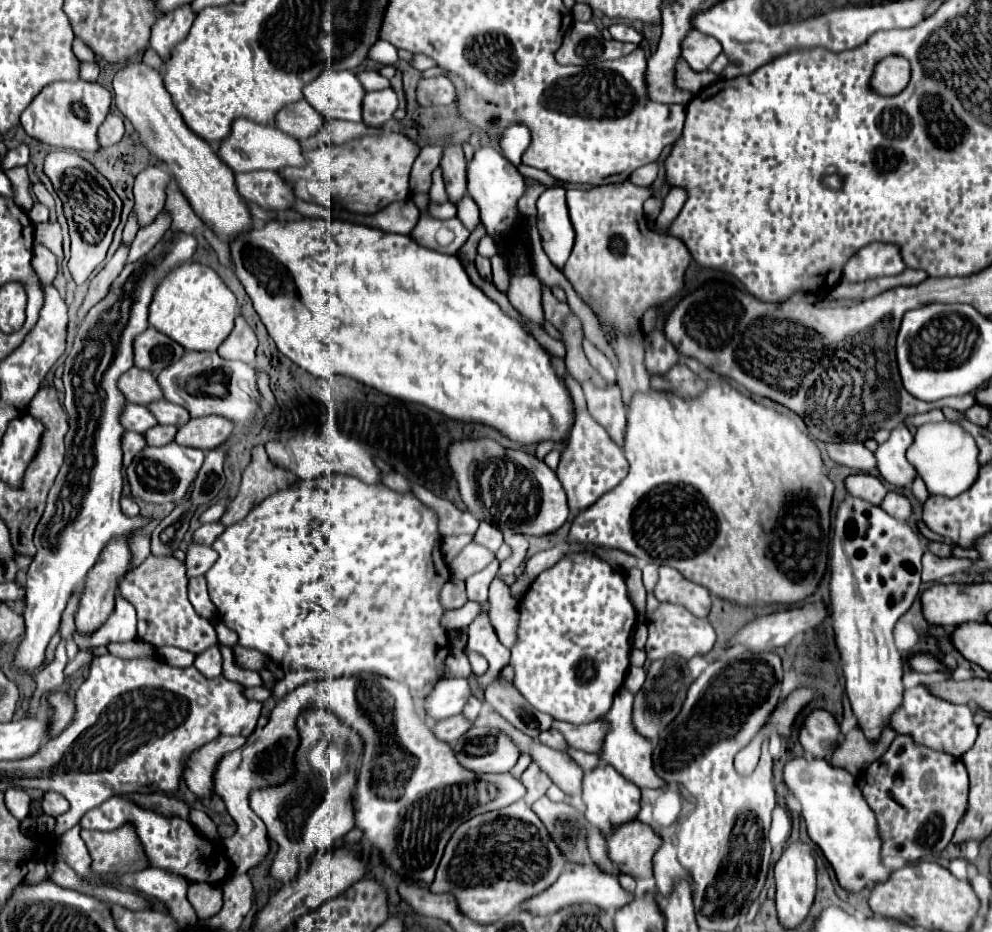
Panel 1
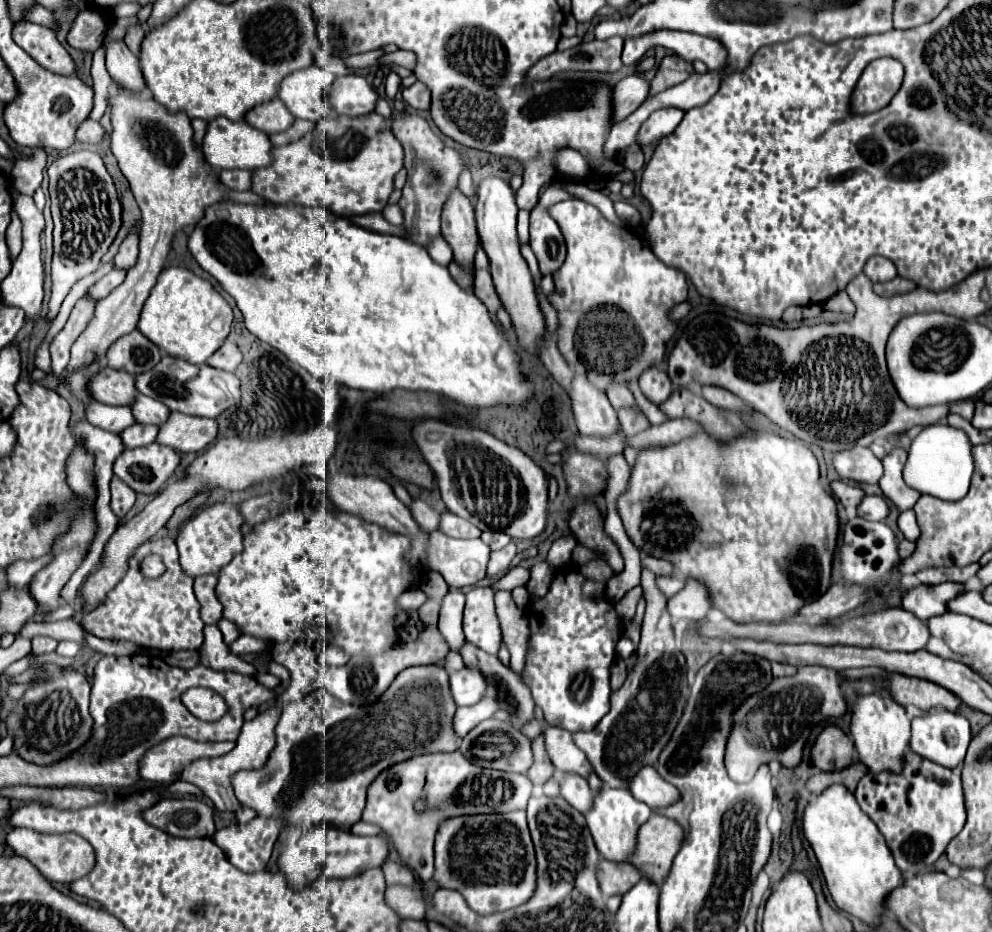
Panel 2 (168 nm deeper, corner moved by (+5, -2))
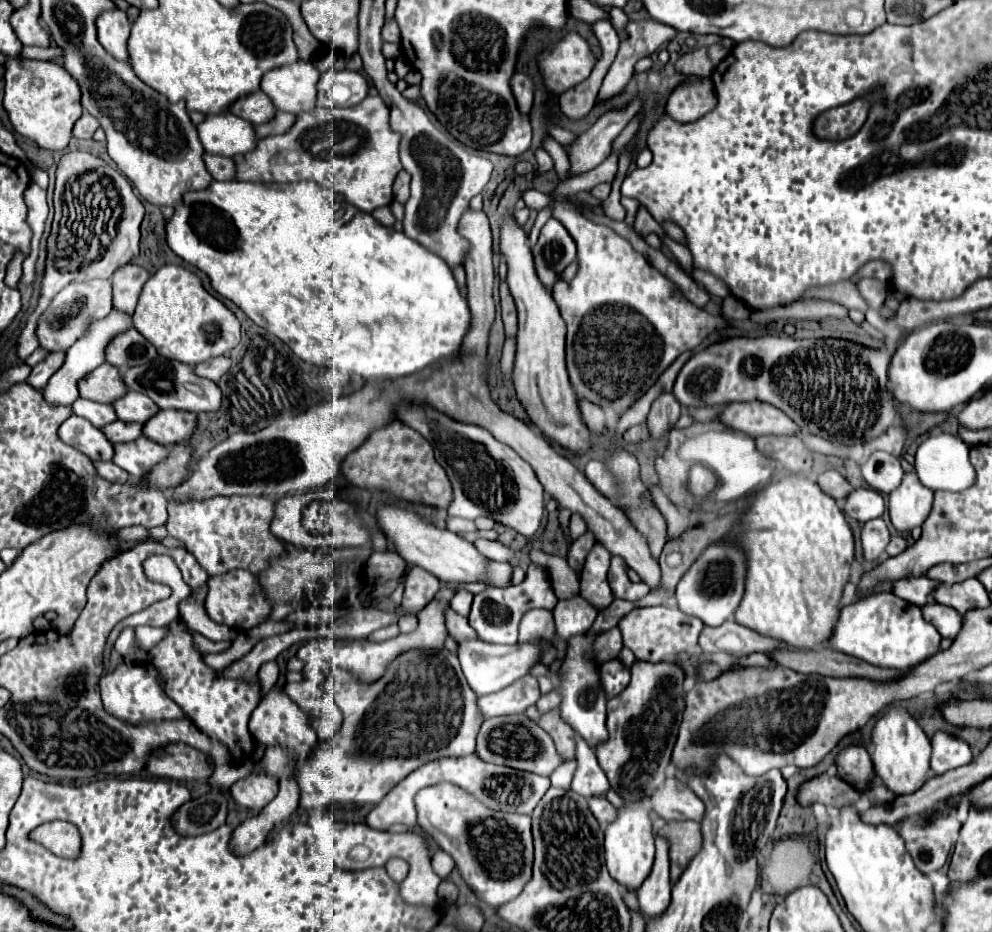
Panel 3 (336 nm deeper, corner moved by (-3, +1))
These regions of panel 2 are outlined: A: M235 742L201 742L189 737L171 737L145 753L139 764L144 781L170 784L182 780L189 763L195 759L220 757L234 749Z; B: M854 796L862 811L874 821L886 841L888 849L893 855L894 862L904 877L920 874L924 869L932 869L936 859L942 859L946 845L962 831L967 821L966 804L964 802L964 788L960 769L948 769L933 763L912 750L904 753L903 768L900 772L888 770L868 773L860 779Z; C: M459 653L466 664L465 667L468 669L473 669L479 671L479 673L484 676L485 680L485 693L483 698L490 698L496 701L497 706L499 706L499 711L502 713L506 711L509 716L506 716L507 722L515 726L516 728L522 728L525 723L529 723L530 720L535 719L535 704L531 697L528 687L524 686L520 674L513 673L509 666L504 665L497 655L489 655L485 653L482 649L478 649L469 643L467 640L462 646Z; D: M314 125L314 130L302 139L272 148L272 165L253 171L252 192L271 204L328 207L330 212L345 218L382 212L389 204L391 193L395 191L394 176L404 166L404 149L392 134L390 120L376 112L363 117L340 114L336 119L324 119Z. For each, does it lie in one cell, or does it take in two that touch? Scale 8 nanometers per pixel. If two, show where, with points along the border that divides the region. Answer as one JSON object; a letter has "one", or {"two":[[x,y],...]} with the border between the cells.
{"A":"one","B":"one","C":"one","D":"one"}

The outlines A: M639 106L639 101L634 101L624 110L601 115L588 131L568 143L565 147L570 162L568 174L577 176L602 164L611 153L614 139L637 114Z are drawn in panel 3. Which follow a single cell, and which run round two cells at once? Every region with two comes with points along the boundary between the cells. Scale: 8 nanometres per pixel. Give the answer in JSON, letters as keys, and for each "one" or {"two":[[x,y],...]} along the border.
{"A":"one"}

